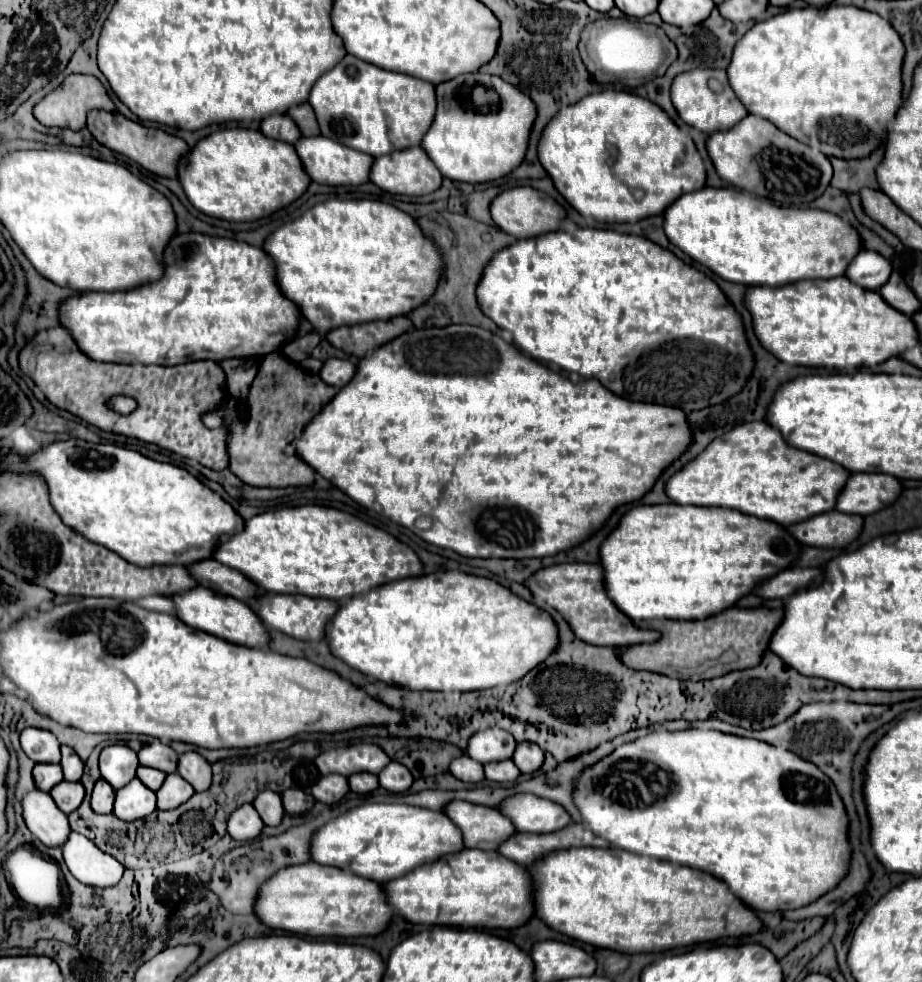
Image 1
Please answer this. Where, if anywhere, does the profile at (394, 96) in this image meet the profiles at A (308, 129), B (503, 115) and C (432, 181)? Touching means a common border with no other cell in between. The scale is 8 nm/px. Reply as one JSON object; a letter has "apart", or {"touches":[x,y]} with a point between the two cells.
{"A":{"touches":[316,117]},"B":{"touches":[434,115]},"C":{"touches":[396,150]}}

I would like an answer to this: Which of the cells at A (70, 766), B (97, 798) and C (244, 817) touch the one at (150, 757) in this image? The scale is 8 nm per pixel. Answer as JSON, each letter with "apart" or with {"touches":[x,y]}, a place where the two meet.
{"A":"apart","B":"apart","C":"apart"}

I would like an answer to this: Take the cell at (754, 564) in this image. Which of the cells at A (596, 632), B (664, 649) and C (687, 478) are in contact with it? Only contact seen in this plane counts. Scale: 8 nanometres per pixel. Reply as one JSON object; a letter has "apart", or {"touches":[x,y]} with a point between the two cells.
{"A":{"touches":[612,599]},"B":{"touches":[686,619]},"C":{"touches":[732,508]}}

